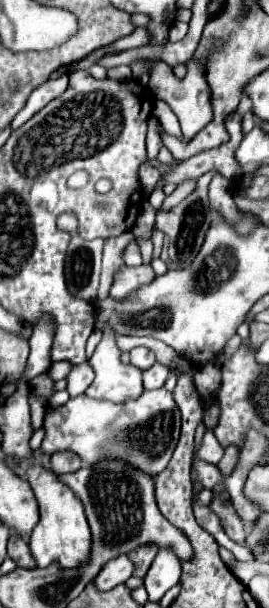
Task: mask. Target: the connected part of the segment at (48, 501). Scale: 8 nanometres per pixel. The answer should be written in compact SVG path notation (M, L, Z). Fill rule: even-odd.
M38 465L26 471L26 479L40 505L40 521L30 537L30 549L38 567L58 563L64 569L74 569L78 565L88 563L92 553L92 533L80 499L76 499L76 495L72 495L72 491L58 481L56 473L46 471Z

